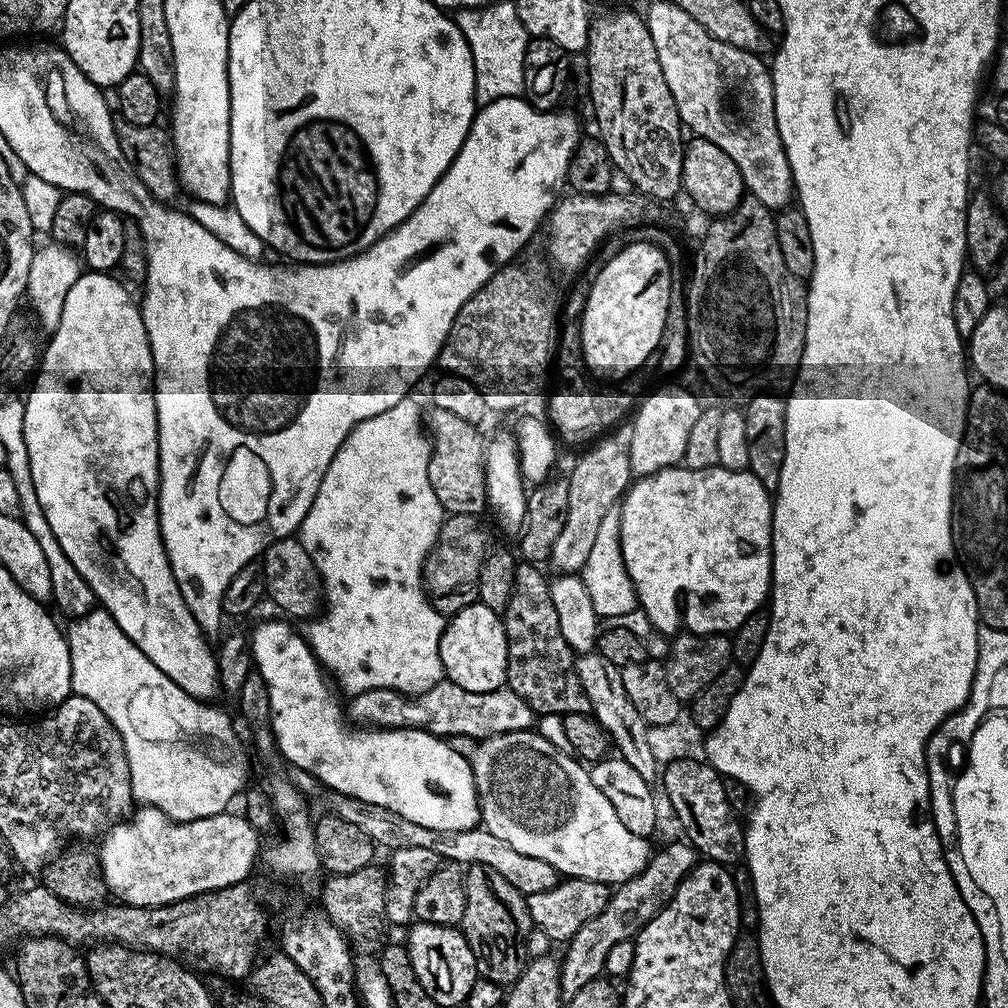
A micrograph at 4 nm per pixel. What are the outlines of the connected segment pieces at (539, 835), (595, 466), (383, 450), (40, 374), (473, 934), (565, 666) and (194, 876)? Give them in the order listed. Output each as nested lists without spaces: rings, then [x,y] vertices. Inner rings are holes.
[[[536,730],[485,736],[477,744],[480,745],[470,752],[470,763],[480,803],[480,824],[494,834],[494,838],[510,842],[514,850],[530,854],[530,858],[550,862],[561,877],[593,880],[609,886],[626,883],[648,865],[649,841],[638,834],[630,834],[630,830],[622,826],[622,818],[618,818],[606,794],[594,786],[591,771],[579,759],[554,750],[548,739]]]
[[[601,439],[599,442],[601,444],[596,444],[593,446],[592,449],[589,450],[588,453],[585,454],[584,457],[581,458],[580,461],[577,462],[576,465],[572,468],[572,473],[566,476],[568,482],[568,493],[570,494],[570,510],[566,514],[566,526],[562,526],[562,534],[558,534],[558,542],[554,542],[554,550],[552,551],[552,558],[550,561],[551,567],[554,566],[557,569],[555,570],[557,573],[560,574],[576,574],[581,571],[584,563],[588,559],[590,555],[590,550],[593,549],[594,545],[594,538],[598,535],[598,528],[602,523],[602,518],[605,518],[606,512],[610,510],[611,507],[614,507],[618,504],[618,501],[623,497],[624,493],[628,491],[630,485],[633,483],[634,477],[632,474],[632,467],[630,466],[630,458],[628,457],[628,449],[626,447],[625,441],[621,440],[604,440]]]
[[[412,399],[399,400],[397,404],[390,406],[390,410],[382,410],[382,414],[378,414],[374,418],[366,418],[362,422],[358,422],[354,426],[354,430],[350,430],[350,434],[342,442],[338,454],[334,454],[334,462],[330,462],[330,466],[326,466],[322,486],[318,486],[318,494],[298,529],[300,545],[304,547],[306,554],[310,554],[310,558],[316,563],[316,569],[320,572],[324,603],[319,615],[307,621],[309,624],[306,639],[312,648],[312,653],[320,661],[320,667],[331,677],[337,689],[345,688],[348,691],[349,697],[362,694],[366,690],[378,690],[379,688],[389,688],[395,692],[403,692],[406,696],[414,696],[418,692],[430,690],[445,679],[442,658],[440,657],[440,643],[442,642],[446,616],[428,601],[428,593],[424,591],[424,563],[436,545],[440,528],[446,519],[446,513],[444,507],[438,502],[438,494],[434,494],[434,486],[430,486],[428,467],[430,466],[432,441],[426,431],[422,412],[420,416],[420,404]]]
[[[91,270],[81,271],[78,282],[74,282],[74,286],[70,286],[70,294],[66,294],[66,306],[62,306],[62,318],[58,322],[55,332],[51,333],[48,349],[43,349],[42,359],[38,364],[38,371],[35,373],[34,381],[36,385],[32,388],[32,393],[26,396],[24,436],[26,444],[26,452],[29,454],[31,477],[34,480],[35,493],[38,494],[39,505],[42,506],[42,512],[46,516],[46,522],[50,524],[50,529],[54,532],[58,543],[62,546],[62,551],[70,558],[70,562],[74,564],[74,569],[78,570],[82,578],[90,586],[90,590],[96,595],[99,607],[103,611],[110,613],[114,618],[114,622],[118,622],[118,626],[122,630],[122,634],[126,634],[126,638],[130,638],[130,642],[134,642],[134,646],[138,646],[138,650],[142,650],[142,654],[146,654],[146,658],[150,658],[150,662],[154,662],[154,666],[158,666],[158,670],[162,670],[162,674],[166,674],[166,678],[170,678],[170,682],[174,682],[178,687],[190,694],[197,700],[205,702],[211,701],[216,692],[219,693],[220,674],[217,670],[216,652],[208,645],[209,637],[200,629],[198,622],[194,622],[194,614],[190,614],[190,606],[186,606],[185,599],[182,598],[182,590],[178,590],[178,582],[174,578],[174,570],[170,566],[170,558],[166,554],[166,546],[162,542],[162,530],[160,529],[160,511],[158,510],[158,497],[160,497],[160,451],[158,450],[158,414],[156,413],[156,367],[154,366],[154,358],[150,350],[150,338],[146,334],[146,326],[144,325],[144,313],[141,305],[132,301],[132,296],[127,287],[119,279],[115,280],[115,275],[107,272],[93,272]]]
[[[481,864],[471,865],[464,877],[464,889],[466,890],[466,914],[462,921],[462,931],[470,950],[474,950],[476,959],[476,974],[481,980],[489,980],[501,986],[515,984],[524,972],[526,955],[524,956],[524,939],[528,931],[533,931],[534,925],[528,916],[528,901],[523,892],[519,892],[498,870],[490,870],[490,866]]]
[[[520,562],[516,565],[514,586],[510,594],[510,602],[504,608],[502,619],[506,638],[508,639],[508,679],[507,687],[517,692],[522,699],[533,706],[552,704],[551,711],[556,714],[565,712],[591,713],[590,698],[586,698],[586,690],[582,690],[582,682],[574,667],[572,648],[562,638],[562,630],[558,623],[558,610],[554,610],[554,598],[550,598],[550,580],[540,573],[537,565]]]
[[[147,806],[137,807],[127,822],[111,825],[103,833],[102,839],[99,841],[101,844],[100,849],[98,849],[98,855],[109,893],[113,897],[116,895],[115,899],[119,903],[129,905],[133,908],[161,908],[163,904],[176,904],[179,900],[189,900],[191,896],[200,896],[204,892],[217,892],[220,888],[228,888],[232,884],[245,883],[249,879],[247,876],[251,874],[252,867],[258,864],[258,857],[262,852],[261,837],[252,829],[247,818],[243,815],[232,815],[231,811],[219,812],[217,816],[211,816],[210,818],[198,818],[190,822],[180,822],[179,820],[171,820],[169,816],[162,814],[162,810],[158,810],[157,808],[149,808]]]

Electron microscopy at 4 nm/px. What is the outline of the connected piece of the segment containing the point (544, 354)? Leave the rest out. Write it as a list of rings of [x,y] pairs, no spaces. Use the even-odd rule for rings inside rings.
[[[536,260],[520,263],[504,265],[458,310],[438,357],[439,367],[444,367],[445,373],[461,376],[478,386],[493,413],[522,407],[543,386],[558,347],[558,304],[548,297],[552,292],[548,272]]]

